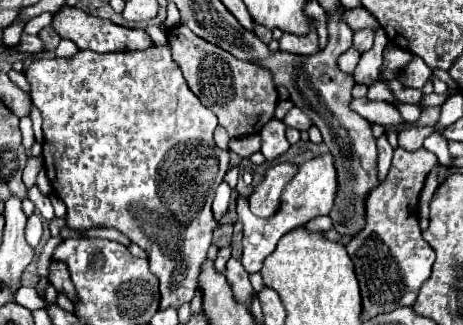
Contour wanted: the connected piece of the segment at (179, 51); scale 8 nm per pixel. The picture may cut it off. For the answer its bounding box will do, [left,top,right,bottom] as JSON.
[168,24,278,138]

